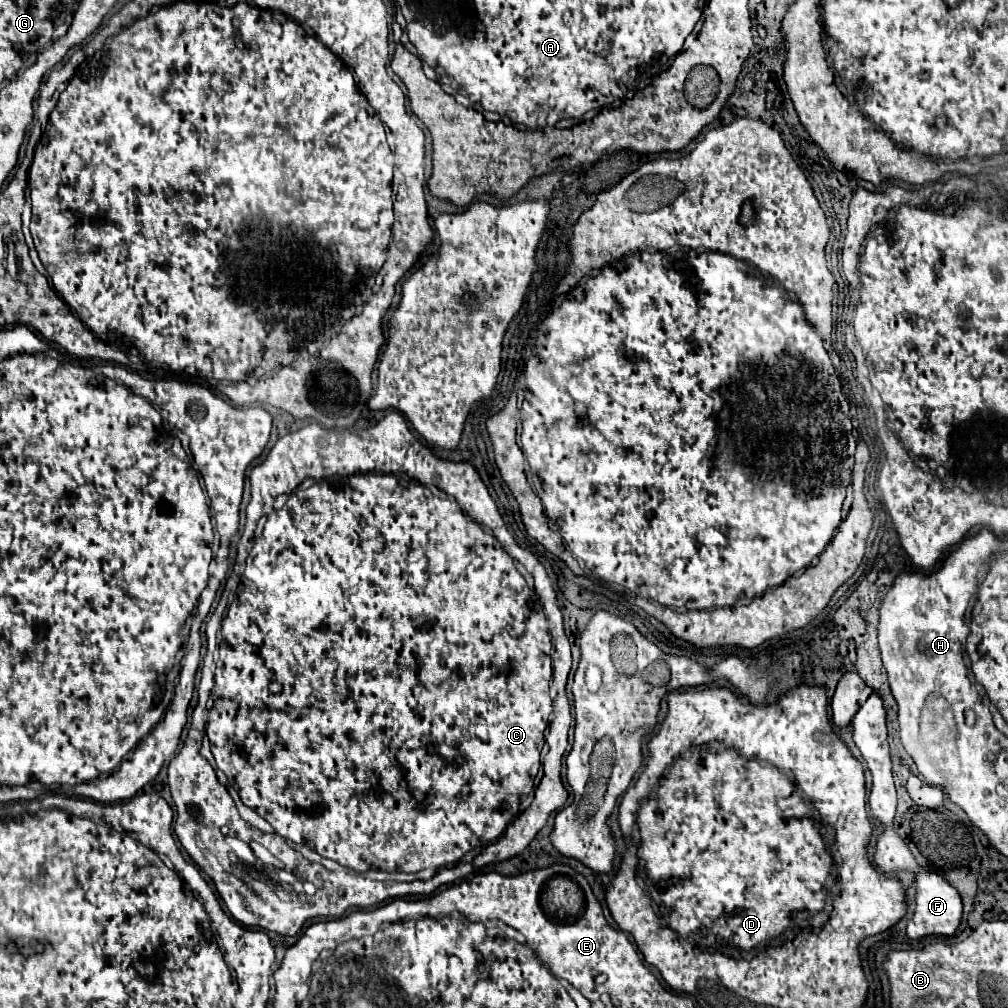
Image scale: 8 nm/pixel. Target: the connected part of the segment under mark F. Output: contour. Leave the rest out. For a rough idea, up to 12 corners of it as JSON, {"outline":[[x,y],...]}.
{"outline":[[918,872],[908,938],[952,936],[962,900],[942,876]]}

